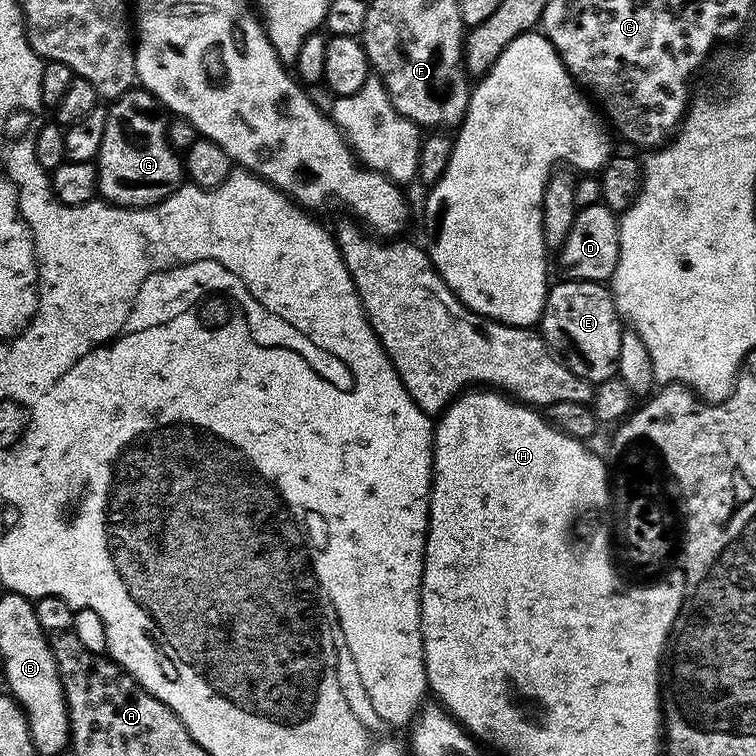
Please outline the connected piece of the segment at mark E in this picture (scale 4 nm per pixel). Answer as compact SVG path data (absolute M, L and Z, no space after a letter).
M557 279L548 289L544 312L540 315L538 331L544 343L578 378L589 380L593 386L616 376L618 342L622 331L620 312L612 297L612 289L599 280Z

